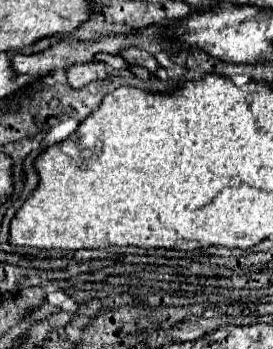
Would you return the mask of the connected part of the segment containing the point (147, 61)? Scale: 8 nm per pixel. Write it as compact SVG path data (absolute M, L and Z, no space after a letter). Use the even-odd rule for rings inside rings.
M126 48L124 52L122 52L122 58L128 62L128 64L138 64L138 66L144 66L146 70L150 70L150 72L154 72L156 70L156 66L158 66L158 62L156 62L156 58L150 54L150 52L146 52L146 50L140 50L140 48Z

